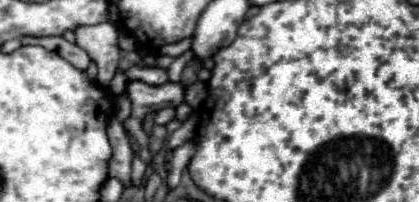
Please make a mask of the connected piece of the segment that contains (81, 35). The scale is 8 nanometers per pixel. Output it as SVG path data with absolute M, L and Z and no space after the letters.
M110 22L96 26L80 26L76 32L76 44L88 52L92 62L98 64L98 86L106 88L120 62L118 30Z

